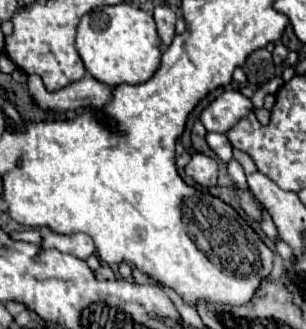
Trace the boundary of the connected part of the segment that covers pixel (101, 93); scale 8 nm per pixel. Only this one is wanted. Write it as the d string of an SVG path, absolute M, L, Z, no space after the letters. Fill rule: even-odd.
M32 74L28 76L28 92L40 110L50 110L50 112L68 112L68 110L78 112L86 106L102 108L112 98L112 86L98 82L90 74L86 74L80 82L68 84L66 88L56 92L48 92L40 76Z

